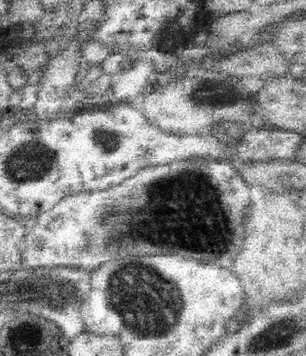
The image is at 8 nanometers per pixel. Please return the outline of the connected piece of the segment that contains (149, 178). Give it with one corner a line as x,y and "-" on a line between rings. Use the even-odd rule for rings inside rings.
191,159
159,167
145,167
137,175
125,179
120,186
109,187
107,191
89,191
66,196
49,211
40,213
28,227
24,243
20,246
20,267
33,270
75,265
89,273
103,261
119,259
125,255
171,253
231,270
241,249
241,217
247,203
249,187
237,170
236,162
-
89,238
91,243
86,245

